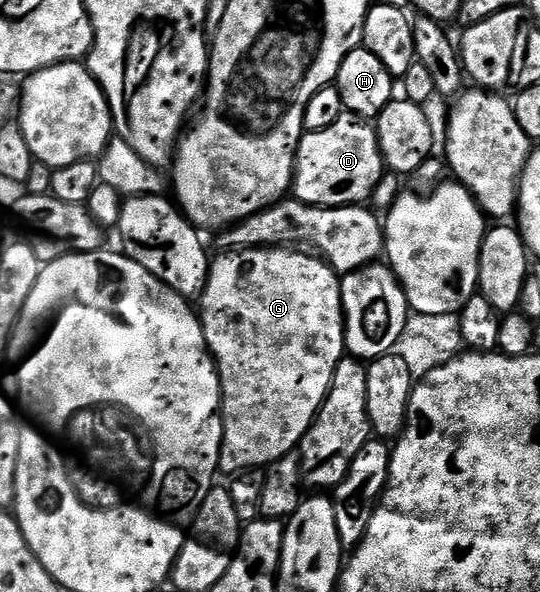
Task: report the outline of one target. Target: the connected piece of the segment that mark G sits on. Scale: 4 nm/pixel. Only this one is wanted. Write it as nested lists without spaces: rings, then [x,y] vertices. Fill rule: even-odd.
[[[257,246],[253,250],[228,249],[218,259],[212,261],[211,271],[207,277],[207,287],[201,299],[201,321],[207,348],[219,368],[219,388],[223,391],[223,450],[219,454],[220,471],[227,476],[234,476],[245,470],[266,468],[272,462],[281,460],[281,456],[292,453],[305,436],[305,432],[319,415],[321,404],[327,399],[327,393],[333,380],[333,372],[337,372],[337,364],[345,356],[343,346],[348,345],[347,327],[343,313],[343,284],[335,269],[314,253],[302,254],[299,248],[282,246]]]

